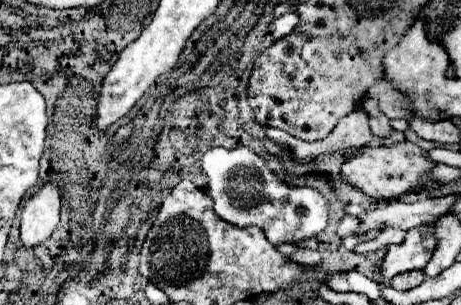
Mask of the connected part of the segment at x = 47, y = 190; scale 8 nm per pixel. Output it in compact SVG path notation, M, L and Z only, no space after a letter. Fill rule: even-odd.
M53 180L45 182L23 206L21 212L21 242L33 248L47 240L59 224L61 192Z

